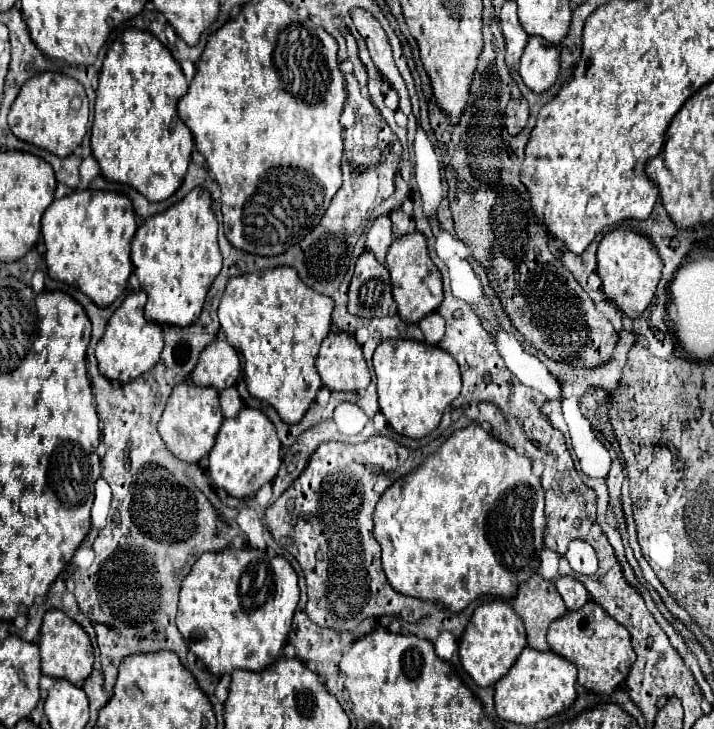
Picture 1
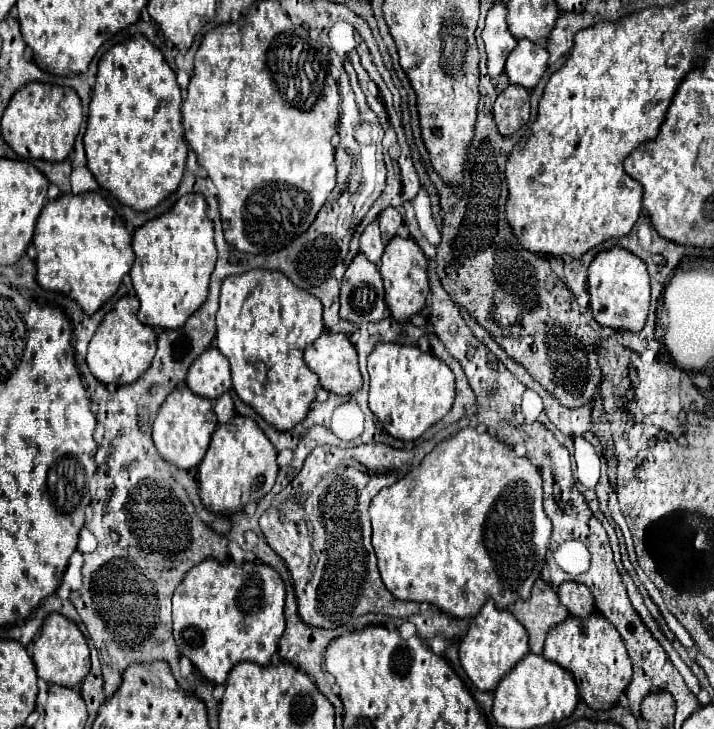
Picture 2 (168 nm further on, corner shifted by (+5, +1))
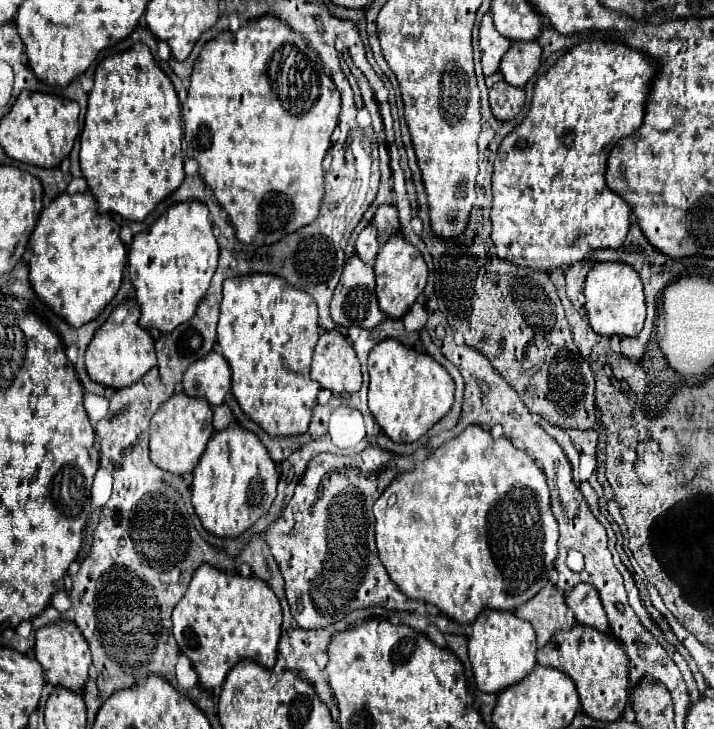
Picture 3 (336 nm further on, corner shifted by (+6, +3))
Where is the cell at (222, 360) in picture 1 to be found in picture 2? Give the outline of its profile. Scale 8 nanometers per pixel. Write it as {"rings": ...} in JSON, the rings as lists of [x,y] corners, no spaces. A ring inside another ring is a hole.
{"rings":[[[211,346],[189,368],[187,386],[193,394],[215,400],[219,394],[231,392],[231,368],[227,358]]]}

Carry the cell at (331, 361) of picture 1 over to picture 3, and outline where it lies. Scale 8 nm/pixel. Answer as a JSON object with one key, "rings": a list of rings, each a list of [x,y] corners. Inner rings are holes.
{"rings":[[[328,330],[320,334],[312,356],[310,376],[322,388],[330,390],[336,396],[360,390],[360,362],[348,338],[344,338],[338,330]]]}

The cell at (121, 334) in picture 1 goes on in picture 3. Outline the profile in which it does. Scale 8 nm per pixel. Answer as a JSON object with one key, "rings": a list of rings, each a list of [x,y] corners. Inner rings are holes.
{"rings":[[[124,300],[96,330],[92,342],[86,348],[86,370],[92,380],[112,388],[124,388],[138,382],[138,378],[142,378],[156,364],[154,338],[146,328],[140,326],[138,318],[140,318],[138,302]]]}

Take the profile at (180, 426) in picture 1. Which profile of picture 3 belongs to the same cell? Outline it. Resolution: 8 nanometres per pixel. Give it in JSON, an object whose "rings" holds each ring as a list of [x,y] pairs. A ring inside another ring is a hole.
{"rings":[[[184,392],[174,394],[166,404],[158,408],[150,422],[150,458],[156,466],[172,474],[192,472],[212,434],[212,406],[206,400],[192,398]]]}

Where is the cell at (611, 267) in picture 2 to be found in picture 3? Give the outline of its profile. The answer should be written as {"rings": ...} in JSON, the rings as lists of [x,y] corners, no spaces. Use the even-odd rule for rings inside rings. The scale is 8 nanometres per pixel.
{"rings":[[[596,262],[588,272],[586,286],[586,314],[594,332],[602,336],[636,336],[646,318],[646,304],[644,304],[644,286],[640,274],[624,262]]]}

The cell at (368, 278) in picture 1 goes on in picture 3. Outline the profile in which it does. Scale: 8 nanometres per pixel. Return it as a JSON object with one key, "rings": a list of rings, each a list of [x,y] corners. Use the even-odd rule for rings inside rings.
{"rings":[[[356,254],[352,258],[346,260],[344,270],[342,270],[342,278],[334,290],[334,298],[332,298],[332,318],[338,326],[358,326],[358,328],[374,328],[382,322],[382,310],[378,308],[378,298],[374,292],[374,268],[364,264]]]}

